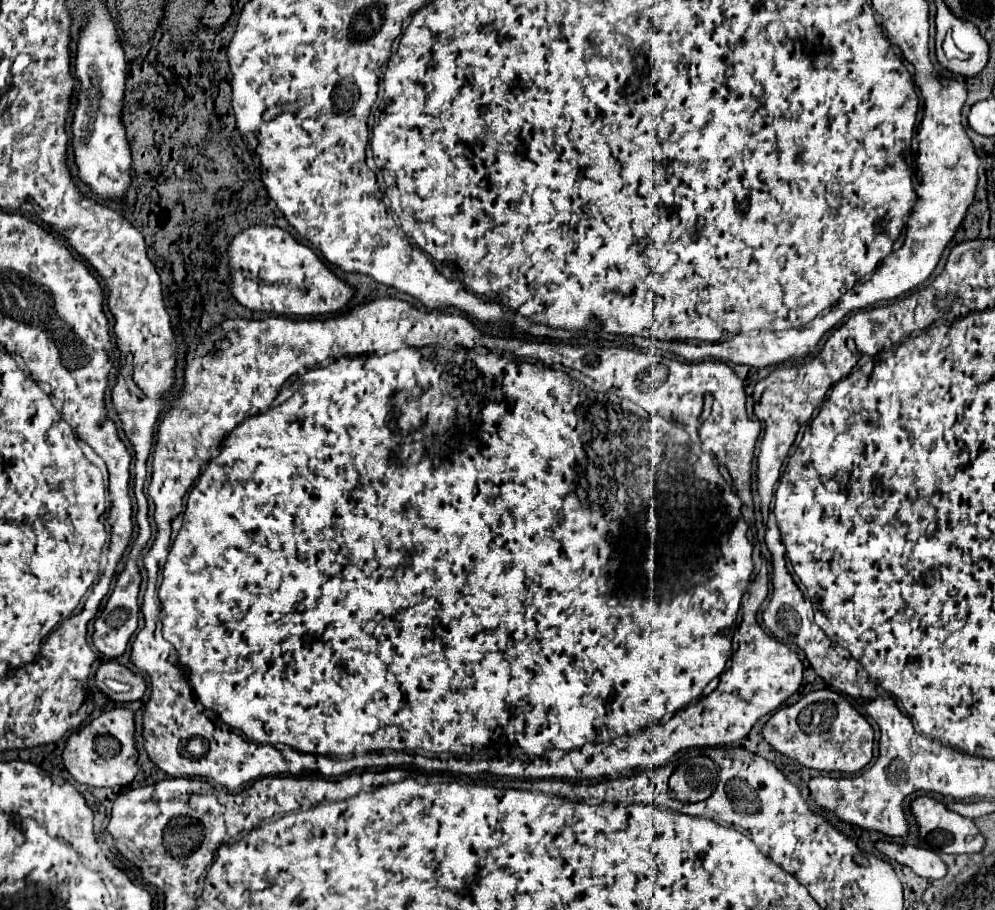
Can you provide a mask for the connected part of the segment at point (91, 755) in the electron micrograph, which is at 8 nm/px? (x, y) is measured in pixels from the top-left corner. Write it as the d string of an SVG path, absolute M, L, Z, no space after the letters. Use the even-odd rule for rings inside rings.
M112 708L90 724L76 730L62 752L62 760L72 778L86 786L128 786L138 772L138 750L134 740L134 712Z

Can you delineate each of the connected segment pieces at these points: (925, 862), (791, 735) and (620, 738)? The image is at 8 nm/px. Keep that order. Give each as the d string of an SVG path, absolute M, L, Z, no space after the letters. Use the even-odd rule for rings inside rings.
M876 842L876 848L890 860L912 868L922 878L942 878L946 874L944 860L932 852L918 846L906 846L906 844L894 844L894 842Z
M828 688L802 696L796 704L780 708L762 728L764 740L788 758L798 760L806 768L826 772L858 772L872 760L874 730L866 718L850 706L850 702Z
M376 298L376 300L372 300L372 302L368 302L368 304L364 304L364 306L358 306L358 308L354 308L354 310L350 310L350 312L346 312L346 314L340 314L340 316L334 316L334 318L326 318L326 319L317 319L317 318L311 318L311 319L308 319L308 320L307 320L307 318L304 318L304 319L298 319L298 320L290 320L290 318L266 318L266 320L228 320L228 322L224 322L224 326L222 326L222 328L224 328L224 330L226 330L226 338L224 338L224 340L222 340L222 342L220 342L220 344L218 344L218 350L216 350L216 352L212 352L212 354L208 354L208 356L206 356L206 358L188 358L188 364L186 364L186 382L184 382L184 388L182 388L182 394L180 394L180 396L178 396L178 402L176 402L176 406L174 406L174 408L172 408L172 410L170 410L170 412L168 412L168 414L166 414L166 416L164 416L164 420L162 420L162 424L160 424L160 430L158 430L158 438L156 438L156 450L154 450L154 462L152 462L152 470L154 470L154 472L152 472L152 482L150 482L150 488L148 488L148 494L150 494L150 496L152 496L152 500L154 500L154 504L156 504L156 514L154 514L154 518L156 518L156 522L158 522L158 536L156 536L156 540L154 540L154 544L152 544L152 548L150 548L150 552L148 552L148 554L146 554L146 558L144 558L144 564L146 564L146 570L148 570L148 588L146 588L146 594L144 594L144 602L142 602L142 614L144 614L144 628L142 628L142 630L140 630L140 632L138 632L138 636L136 636L136 640L134 640L134 644L132 644L132 662L134 662L134 664L136 664L136 666L138 666L138 670L142 670L142 672L144 672L144 674L148 674L148 676L150 676L150 682L152 682L152 696L150 696L150 700L148 700L148 704L146 704L146 710L144 710L144 736L146 736L146 742L144 742L144 748L146 748L146 752L148 752L148 756L150 756L150 760L152 760L152 762L154 762L154 764L156 764L156 766L158 766L158 768L160 768L160 770L164 770L164 772L166 772L166 774L170 774L170 776L174 776L174 778L178 778L178 776L204 776L204 778L210 778L210 780L211 780L211 781L212 781L212 782L216 782L216 784L220 784L220 786L224 786L224 788L226 788L226 790L236 790L236 788L240 788L240 786L242 786L242 784L246 784L246 782L250 782L250 780L258 780L258 778L262 778L262 776L278 776L278 774L290 774L290 776L302 776L302 774L320 774L320 776L326 776L326 778L332 778L332 776L340 776L340 774L348 774L348 772L354 772L354 770L360 770L360 768L378 768L378 766L382 766L382 768L386 768L386 762L388 762L388 760L386 760L386 756L388 756L388 754L394 754L394 752L418 752L418 754L424 754L424 756L434 756L434 760L438 760L438 758L450 758L450 756L456 756L456 758L462 758L462 760L464 760L464 762L468 762L468 768L466 768L466 770L468 770L468 774L482 774L482 772L490 772L490 774L496 774L496 776L518 776L518 778L525 778L525 779L534 779L534 778L551 778L551 779L554 779L554 778L572 778L572 780L583 780L583 781L585 781L585 780L590 780L590 779L601 779L601 778L603 778L603 777L604 777L604 778L606 778L606 779L615 779L615 778L617 778L617 777L619 777L619 776L621 776L621 775L625 775L625 774L628 774L628 773L630 773L630 771L632 771L632 770L634 770L634 768L635 768L635 769L636 769L636 770L637 770L637 769L644 769L644 768L647 768L647 767L660 767L660 766L664 766L664 765L666 765L666 764L667 764L667 763L668 763L668 762L669 762L669 760L670 760L670 759L671 759L671 757L672 757L672 756L673 756L673 755L675 755L675 754L676 754L676 753L677 753L677 752L680 752L680 750L684 750L684 749L690 749L690 748L692 748L692 746L726 746L726 744L730 744L730 742L736 742L736 740L742 740L742 738L744 738L744 736L746 736L746 734L748 734L748 732L750 732L750 730L752 730L752 726L754 726L754 724L756 724L756 720L758 720L758 718L762 718L762 716L764 716L764 714L768 714L768 712L772 712L772 710L776 710L776 708L778 708L778 706L780 706L780 704L782 704L782 702L784 702L784 700L786 700L786 698L790 698L790 696L792 696L792 694L794 694L794 692L796 692L796 690L798 690L798 688L800 688L800 684L802 684L802 670L804 670L804 668L802 668L802 662L800 662L800 658L798 658L798 652L796 652L796 650L792 650L792 648L790 648L790 646L786 646L786 644L782 644L782 642L778 642L778 640L776 640L776 638L772 638L772 636L768 636L768 634L766 634L766 632L764 632L764 630L762 630L762 628L760 628L760 626L758 626L758 622L756 622L756 612L758 612L758 608L760 608L760 604L762 604L762 602L764 602L764 598L766 598L766 594L768 594L768 570L766 570L766 562L764 562L764 560L760 560L760 558L762 558L762 556L760 556L760 546L756 546L756 578L754 578L754 580L752 580L752 576L754 576L754 562L752 562L752 544L750 544L750 542L748 542L748 538L746 538L746 528L748 528L748 526L746 526L746 524L744 524L744 520L742 520L742 514L740 514L740 506L742 506L742 502L744 502L744 504L746 504L746 506L752 506L752 460L750 460L750 456L752 456L752 458L754 458L754 446L756 446L756 440L758 440L758 434L760 434L760 430L762 430L762 426L760 426L760 422L756 422L756 420L750 420L750 418L748 418L748 414L746 414L746 394L744 394L744 384L742 384L742 380L740 380L740 378L738 378L738 376L736 376L736 374L734 374L734 372L732 372L732 370L730 370L730 366L729 366L729 365L728 365L728 364L727 364L727 363L724 363L724 362L696 362L696 364L688 364L688 362L678 362L678 360L668 360L668 358L662 358L662 356L652 356L652 354L644 354L644 352L636 352L636 350L626 350L626 348L598 348L598 346L572 346L572 344L570 344L570 346L568 346L568 344L550 344L550 342L530 342L530 340L518 340L518 338L492 338L492 336L486 336L486 334L482 334L482 332L480 332L480 330L478 330L478 328L476 328L476 326L474 326L474 324L472 324L472 322L470 322L470 320L468 320L468 318L466 318L466 316L462 316L462 314L452 314L452 313L451 313L451 314L450 314L450 313L448 313L448 312L445 312L445 311L439 311L439 310L438 310L438 311L437 311L437 310L432 310L432 311L427 311L427 312L425 312L425 311L424 311L424 312L423 312L423 311L422 311L422 310L416 310L416 308L414 308L414 306L412 306L412 304L410 304L410 302L402 302L402 300L394 300L394 298ZM478 346L484 346L484 348L486 348L486 350L490 350L490 352L494 352L494 354L484 354L484 356L482 356L482 354L476 354L476 352L470 352L470 350L476 350L476 348L478 348ZM504 352L510 352L510 354L514 354L514 356L520 356L520 358L530 358L530 360L536 360L536 362L542 362L542 364L546 364L546 366L540 366L540 364L518 364L518 362L514 362L514 360L506 360L506 358L502 358L502 356L496 356L496 354L504 354ZM555 364L564 364L564 366L568 366L568 368L572 368L572 370L578 370L578 372L582 372L582 374L584 374L584 376L588 376L588 378L592 378L592 380L594 380L594 384L592 384L592 390L590 390L590 388L586 388L586 386L584 386L584 384L582 384L582 382L576 382L576 380L572 380L572 378L570 378L570 376L566 376L566 374L564 374L564 372L556 372L556 370L552 370L552 368L548 368L548 366L552 366L552 365L555 365ZM294 376L302 376L302 382L304 382L304 386L302 386L302 388L300 388L300 390L298 390L298 392L294 392L294 394L292 394L292 396L290 396L290 398L288 398L288 400L286 400L286 402L282 402L282 404L278 404L278 406L272 406L272 402L274 402L274 400L276 400L276 396L278 396L278 392L280 392L280 390L282 390L282 386L284 386L284 384L286 384L286 380L290 380L290 378L294 378ZM634 388L650 388L650 394L652 394L652 396L656 396L656 410L660 410L660 412L670 412L670 418L668 418L668 416L662 416L662 418L664 418L664 420L674 420L674 422L666 422L666 424L656 424L656 426L654 426L654 428L650 428L650 416L660 416L660 414L654 414L654 412L647 412L647 413L648 413L648 428L638 428L638 424L636 424L636 422L638 422L638 420L640 420L640 408L638 408L638 406L636 406L636 404L632 404L632 402L628 402L628 400L624 400L624 398L630 398L630 394L632 394L632 396L634 396L634 394L636 394L636 390L634 390ZM706 394L710 394L710 396L712 396L712 400L714 400L714 402L712 402L712 410L710 410L710 416L708 416L708 418L702 418L702 410L704 410L704 396L706 396ZM622 422L628 422L628 426L626 426L626 432L624 432L624 430L622 430ZM228 434L230 434L230 438L228 438L228 440L226 440L226 442L224 442L224 448L222 448L222 452L220 452L220 456L218 456L218 450L220 450L220 444L222 444L222 440L224 440L224 438L226 438L226 436L228 436ZM706 450L708 450L708 452L714 452L714 456L716 456L716 458L718 458L718 462L720 462L720 464L722 464L722 466L726 466L726 468L728 468L728 472L730 472L730 478L732 478L732 482L734 482L734 486L736 486L736 492L738 492L738 496L740 496L740 498L738 498L738 496L736 496L736 494L734 494L734 492L730 492L730 490L728 490L728 484L726 484L726 480L724 480L724 478L722 478L722 474L720 474L720 472L718 472L718 462L716 462L716 458L712 458L712 456L710 456L710 454L706 454ZM190 486L192 486L192 490L190 490L190 496L188 496L188 502L186 502L186 510L184 510L184 524L182 524L182 528L180 528L180 532L178 532L178 536L176 536L176 540L174 540L174 544L172 544L172 550L170 550L170 540L172 540L172 538L170 538L170 534L172 534L172 528L170 528L170 524L172 524L172 520L174 520L174 518L176 518L176 516L178 516L178 514L180 514L180 512L182 512L182 502L184 502L184 494L186 494L186 492L188 492L188 488L190 488ZM162 568L164 568L164 580L162 580L162 584L160 584L160 602L158 602L158 574L160 574L160 572L162 572ZM740 604L742 604L742 622L740 622L740 626L738 626L738 630L736 630L736 618L738 618L738 610L740 610ZM158 614L160 614L160 620L162 620L162 624L164 624L164 638L166 638L166 640L168 640L168 642L170 642L170 644L172 644L172 646L170 646L170 644L168 644L168 642L166 642L166 640L164 640L164 638L162 638L162 636L158 636L158 634L156 634L156 624L158 624ZM734 632L736 632L736 638L738 638L738 650L736 650L736 652L734 652L734 656L732 656L732 636L734 636ZM174 648L176 648L176 652L178 652L178 656L180 656L180 658L178 658L178 660L180 660L180 664L182 664L182 666L184 666L184 668L186 668L186 670L188 670L188 676L186 676L186 672L184 672L184 668L182 668L182 666L180 666L180 664L178 664L178 662L176 662L176 660L172 660L172 654L174 654ZM730 656L732 656L732 664L730 664L730 668L728 668L728 670L726 670L726 672L722 672L722 670L724 670L724 666L726 666L726 662L728 662L728 658L730 658ZM718 676L720 676L720 682L718 682L718 688L716 688L716 690L714 690L714 692L712 692L712 694L710 694L710 696L706 696L706 698L700 698L700 694L702 694L702 690L704 690L704 688L706 688L706 686L708 686L708 682L712 682L712 680L714 680L714 678L718 678Z

